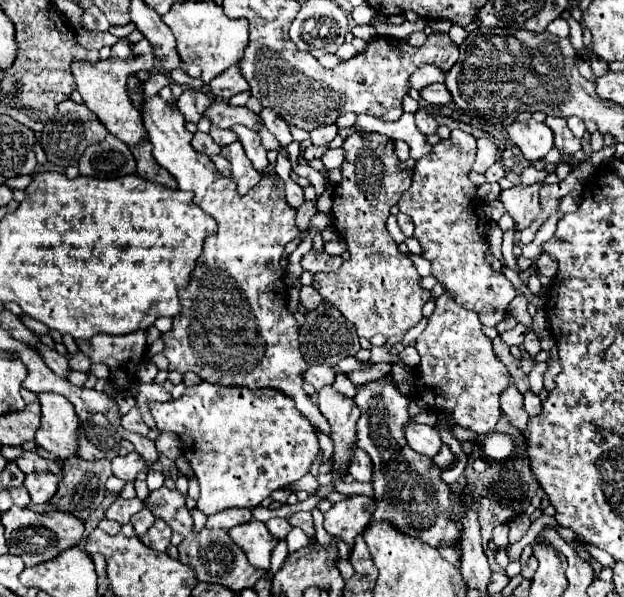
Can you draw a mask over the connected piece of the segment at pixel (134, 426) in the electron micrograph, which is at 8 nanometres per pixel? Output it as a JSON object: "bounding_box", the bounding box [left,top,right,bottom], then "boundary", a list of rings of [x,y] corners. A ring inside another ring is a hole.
{"bounding_box":[122,408,148,436],"boundary":[[[132,408],[126,416],[122,416],[122,426],[130,432],[136,432],[136,434],[146,436],[146,434],[148,434],[148,426],[146,426],[146,424],[142,426],[142,420],[140,420],[140,418],[142,418],[142,416],[140,416],[138,408]]]}

